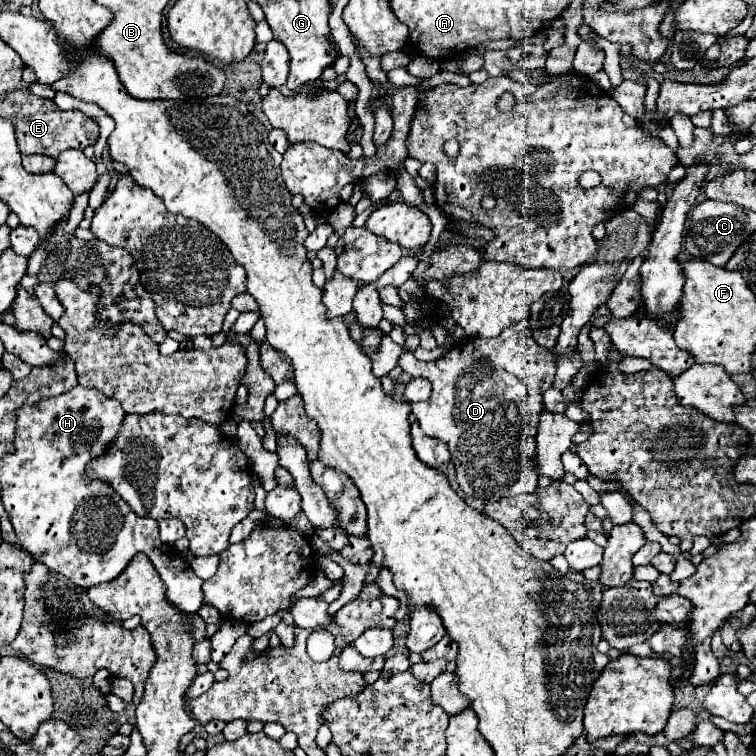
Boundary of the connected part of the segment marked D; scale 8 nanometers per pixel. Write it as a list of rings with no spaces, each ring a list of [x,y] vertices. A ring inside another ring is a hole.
[[[528,320],[508,326],[496,338],[468,338],[434,362],[420,362],[412,352],[406,352],[400,358],[400,366],[410,376],[430,380],[432,394],[428,402],[404,400],[404,384],[400,382],[394,398],[410,406],[424,434],[448,444],[458,486],[466,496],[498,502],[498,498],[514,498],[536,490],[536,426],[542,412],[542,392],[552,386],[556,366],[552,352],[542,350],[534,342]],[[460,356],[484,356],[482,374],[476,372],[476,360],[470,360],[474,384],[466,384],[468,360],[460,360]]]

